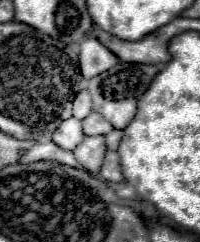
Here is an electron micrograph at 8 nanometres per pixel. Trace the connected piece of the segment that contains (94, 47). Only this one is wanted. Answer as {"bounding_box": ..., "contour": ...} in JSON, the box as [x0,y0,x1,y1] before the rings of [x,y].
{"bounding_box":[79,36,117,80],"contour":[[[87,36],[81,42],[81,54],[79,54],[79,68],[85,80],[113,68],[113,64],[117,64],[117,56],[113,56],[113,52],[109,52],[109,48],[105,48],[101,44],[101,40],[97,40],[95,36]]]}

